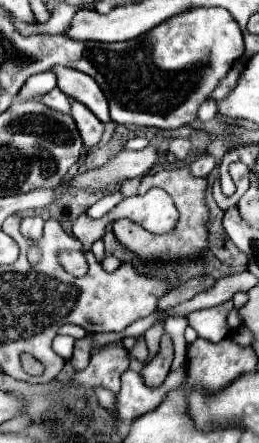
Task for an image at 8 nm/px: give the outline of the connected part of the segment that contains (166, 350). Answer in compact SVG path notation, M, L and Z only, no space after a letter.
M162 336L160 352L158 352L158 354L154 356L154 360L150 360L150 362L144 366L144 370L142 370L142 378L144 378L146 386L150 386L150 388L162 386L162 382L166 380L166 376L168 376L168 372L170 372L172 356L174 356L172 338L170 338L170 336Z

